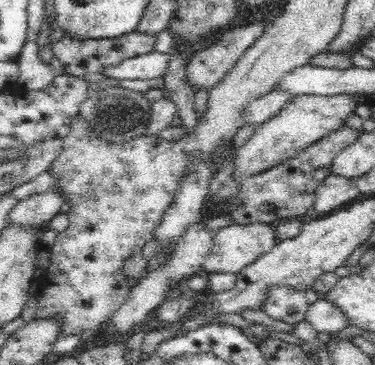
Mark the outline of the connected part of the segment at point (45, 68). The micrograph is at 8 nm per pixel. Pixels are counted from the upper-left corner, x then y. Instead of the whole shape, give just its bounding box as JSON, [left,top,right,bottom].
[17,42,58,89]

